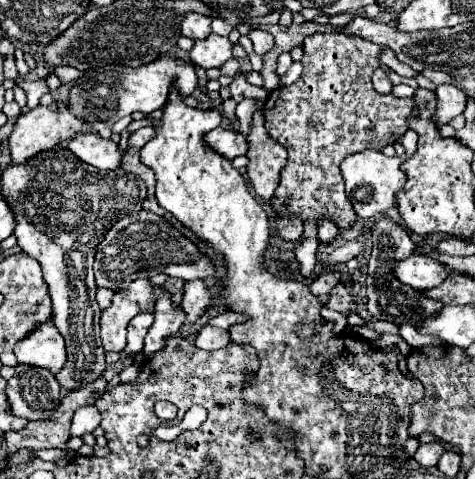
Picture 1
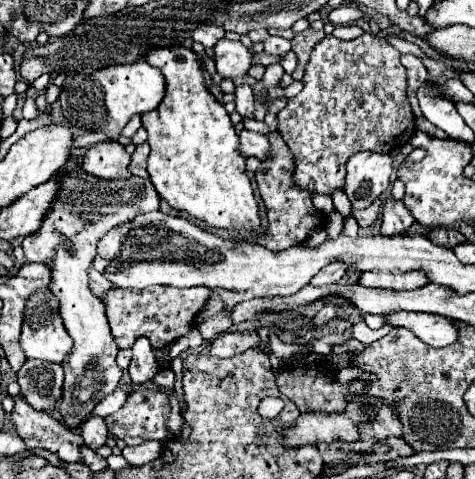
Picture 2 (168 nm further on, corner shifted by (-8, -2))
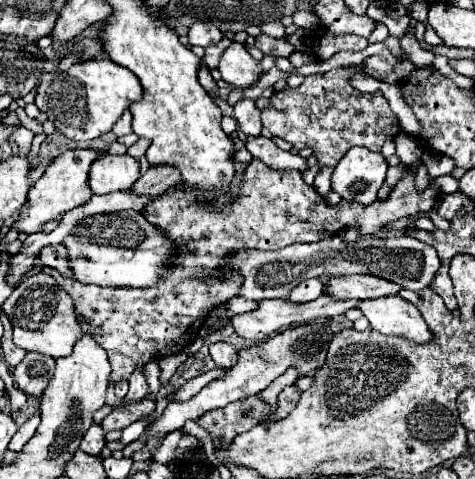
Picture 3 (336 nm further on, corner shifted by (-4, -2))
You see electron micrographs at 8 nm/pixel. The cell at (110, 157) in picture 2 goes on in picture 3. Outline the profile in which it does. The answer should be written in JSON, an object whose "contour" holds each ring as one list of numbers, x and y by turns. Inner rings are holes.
{"contour":[[104,152,96,162,90,166,90,188,94,194,108,194,118,190,128,190,138,174,138,162,136,158,124,154,116,156,110,152]]}

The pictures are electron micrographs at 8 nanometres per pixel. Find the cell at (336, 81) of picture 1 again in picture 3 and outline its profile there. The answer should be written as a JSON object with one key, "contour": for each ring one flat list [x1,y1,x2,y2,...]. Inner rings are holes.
{"contour":[[386,48,384,52,370,56,360,70,352,66,336,68,324,74,306,76,298,88,284,88,270,96,270,108,262,112,262,124,278,138,290,142,296,150,314,150,320,168,334,168,338,160,354,146,364,146,372,152,380,152,386,140,394,140,400,132,400,122,390,110,386,98,376,94,362,94,350,86,350,78,360,72,380,80,394,72,396,58]]}

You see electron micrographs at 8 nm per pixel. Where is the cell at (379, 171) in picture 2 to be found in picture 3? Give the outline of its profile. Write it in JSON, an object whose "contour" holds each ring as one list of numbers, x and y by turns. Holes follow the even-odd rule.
{"contour":[[350,148,332,172,332,190,338,192,346,202,358,202,368,206,376,200,376,192,384,184,386,170,388,170,388,164,382,154,368,152,368,148]]}

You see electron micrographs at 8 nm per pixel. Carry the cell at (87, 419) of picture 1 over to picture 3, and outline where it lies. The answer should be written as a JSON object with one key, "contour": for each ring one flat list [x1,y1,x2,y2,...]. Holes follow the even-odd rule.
{"contour":[[92,424,80,442,80,450,84,450,86,454,92,454,92,456,98,456,104,446,106,446,106,440,104,440,102,426]]}

